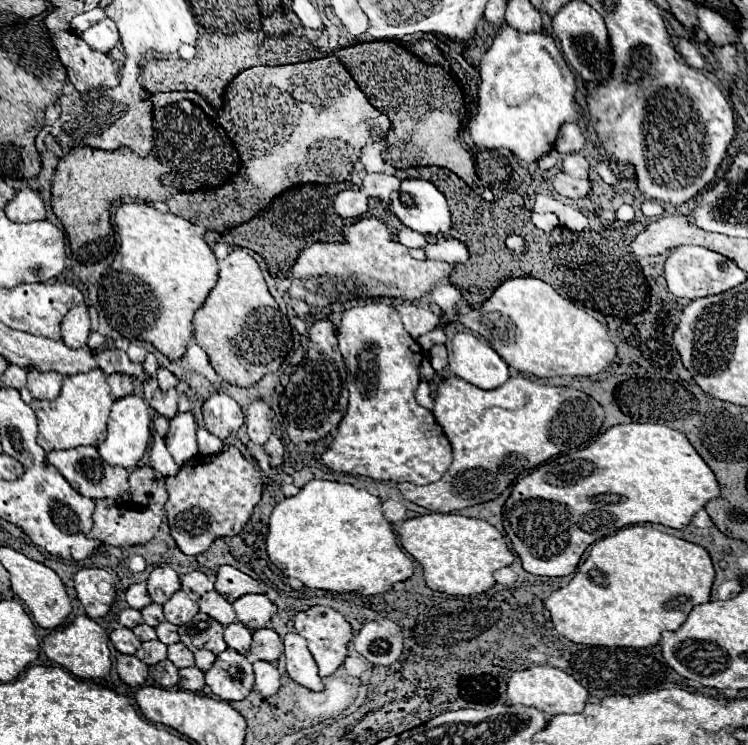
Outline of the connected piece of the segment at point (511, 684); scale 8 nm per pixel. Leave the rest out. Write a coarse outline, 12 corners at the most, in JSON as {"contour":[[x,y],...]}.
{"contour":[[535,666],[507,680],[509,704],[545,714],[583,712],[587,690]]}

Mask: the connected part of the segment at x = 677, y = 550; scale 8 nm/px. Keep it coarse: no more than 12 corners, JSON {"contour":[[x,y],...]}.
{"contour":[[634,524],[545,606],[585,646],[647,648],[709,602],[705,548]]}

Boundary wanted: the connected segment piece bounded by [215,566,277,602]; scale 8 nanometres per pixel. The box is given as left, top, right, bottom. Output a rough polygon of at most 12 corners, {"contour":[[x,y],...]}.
{"contour":[[233,566],[217,570],[215,590],[229,602],[245,594],[267,594],[275,590]]}

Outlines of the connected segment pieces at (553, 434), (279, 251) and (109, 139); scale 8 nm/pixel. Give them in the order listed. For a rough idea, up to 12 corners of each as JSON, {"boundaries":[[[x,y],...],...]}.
{"boundaries":[[[451,376],[433,414],[453,448],[439,482],[399,484],[433,512],[489,502],[595,440],[585,392]],[[305,184],[249,222],[209,232],[287,278],[311,242],[339,242],[345,184]],[[137,64],[81,96],[51,126],[65,150],[153,148]]]}

